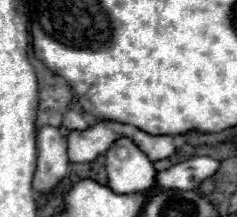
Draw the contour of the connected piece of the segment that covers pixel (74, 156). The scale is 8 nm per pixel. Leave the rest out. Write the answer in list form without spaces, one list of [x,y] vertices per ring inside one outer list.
[[[94,124],[86,130],[72,130],[66,136],[70,162],[92,162],[96,156],[104,154],[120,134],[108,130],[104,124]]]

